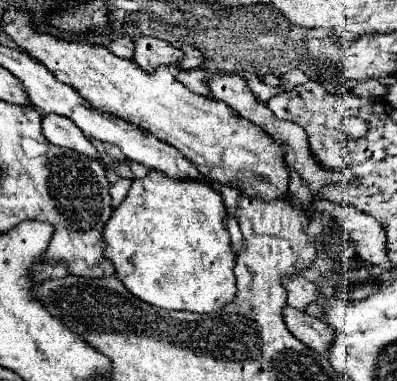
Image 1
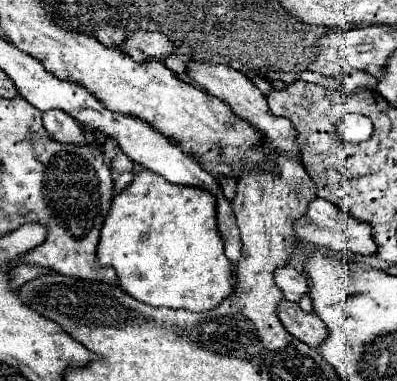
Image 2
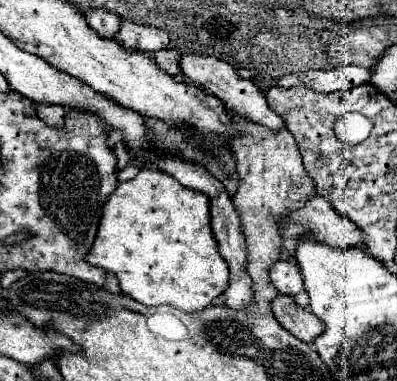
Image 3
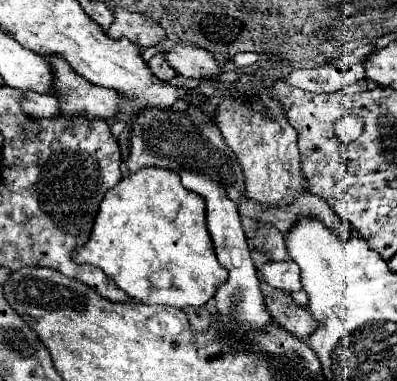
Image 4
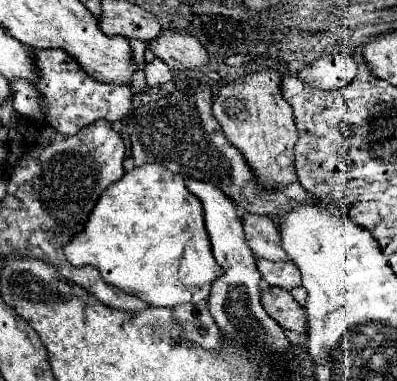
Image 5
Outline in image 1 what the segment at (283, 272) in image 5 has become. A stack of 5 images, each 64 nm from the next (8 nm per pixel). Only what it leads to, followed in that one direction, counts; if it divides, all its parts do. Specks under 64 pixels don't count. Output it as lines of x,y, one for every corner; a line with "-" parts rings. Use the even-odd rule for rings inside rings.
300,274
282,276
282,284
284,284
286,292
288,292
288,304
298,308
298,310
304,310
310,302
316,302
318,296
320,296
318,286
312,284
310,280
306,280

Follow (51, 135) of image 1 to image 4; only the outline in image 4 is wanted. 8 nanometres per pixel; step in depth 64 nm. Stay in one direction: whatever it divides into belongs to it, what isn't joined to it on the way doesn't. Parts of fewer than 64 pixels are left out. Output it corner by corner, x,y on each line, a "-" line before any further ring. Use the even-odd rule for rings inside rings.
22,92
20,106
28,112
28,116
36,118
56,118
56,112
60,112
56,98
40,92

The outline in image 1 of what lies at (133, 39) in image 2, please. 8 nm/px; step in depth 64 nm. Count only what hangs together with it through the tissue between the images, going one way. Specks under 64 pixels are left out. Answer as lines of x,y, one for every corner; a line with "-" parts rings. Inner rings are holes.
140,36
134,40
134,62
146,72
152,72
160,64
174,66
182,56
182,50
174,48
166,40
154,36

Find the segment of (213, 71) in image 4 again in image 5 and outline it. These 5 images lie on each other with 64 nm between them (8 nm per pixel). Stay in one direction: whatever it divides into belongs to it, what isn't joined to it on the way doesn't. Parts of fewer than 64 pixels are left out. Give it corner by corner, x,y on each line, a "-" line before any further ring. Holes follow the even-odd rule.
162,30
156,40
148,40
148,50
152,50
154,56
170,68
194,68
208,60
208,54
200,42
184,32

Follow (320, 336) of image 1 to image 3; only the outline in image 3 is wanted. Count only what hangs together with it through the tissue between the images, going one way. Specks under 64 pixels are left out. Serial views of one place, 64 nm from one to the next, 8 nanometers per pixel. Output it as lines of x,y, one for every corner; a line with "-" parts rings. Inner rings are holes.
278,294
272,300
272,314
288,332
292,332
302,342
312,342
324,328
324,324
320,324
312,312
298,306
292,296

